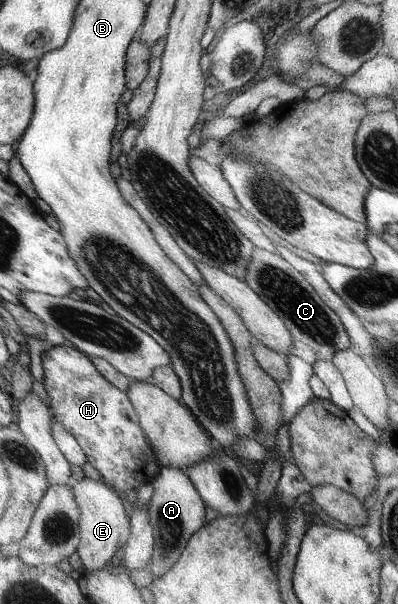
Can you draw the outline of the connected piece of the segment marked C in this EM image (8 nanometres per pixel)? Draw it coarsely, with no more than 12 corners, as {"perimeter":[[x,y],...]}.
{"perimeter":[[256,247],[246,282],[314,365],[351,347],[340,315],[279,253]]}

